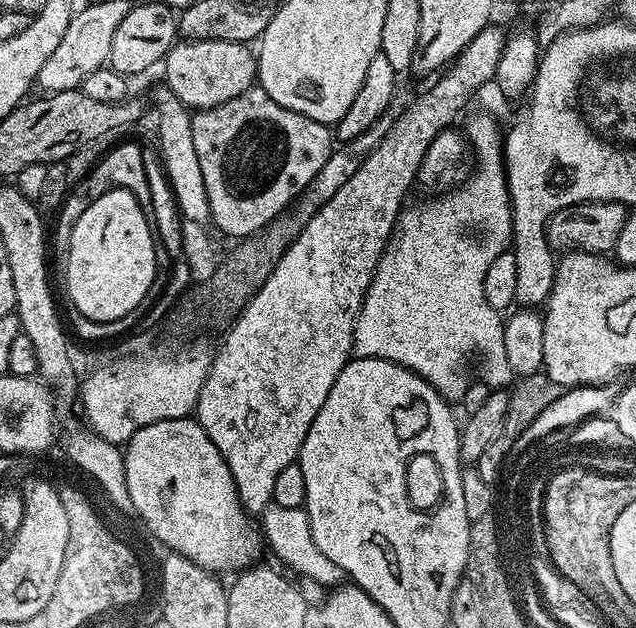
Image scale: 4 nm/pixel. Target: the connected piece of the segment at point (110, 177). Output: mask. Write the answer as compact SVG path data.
M125 141L122 145L106 148L102 153L100 161L69 190L67 196L60 202L61 214L57 217L57 226L51 229L51 245L58 249L61 255L69 252L69 244L71 243L71 231L75 227L75 223L79 223L79 215L83 215L83 211L87 211L87 207L91 203L95 203L95 199L99 195L103 195L112 189L126 189L131 191L131 195L135 195L135 199L139 203L139 207L143 211L143 215L147 219L150 227L155 223L155 189L147 179L147 171L143 163L143 148L140 144L136 145L133 141Z

